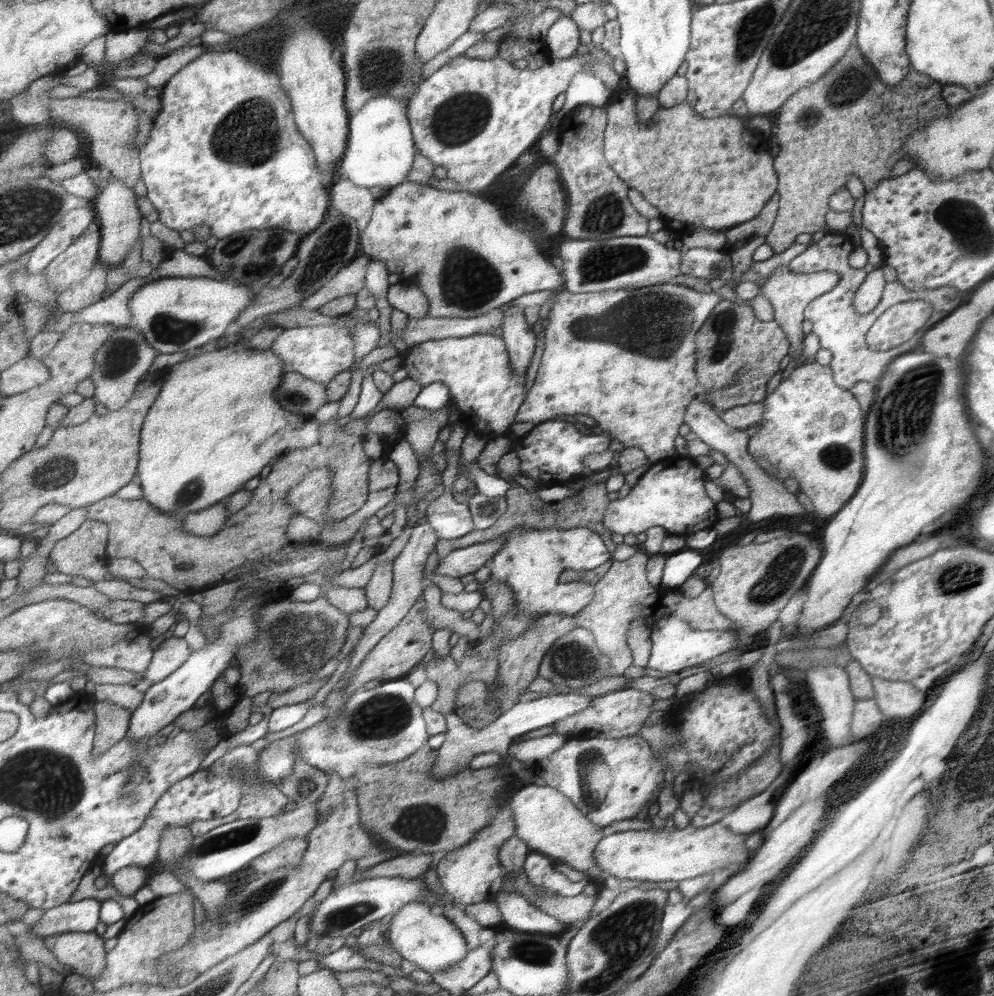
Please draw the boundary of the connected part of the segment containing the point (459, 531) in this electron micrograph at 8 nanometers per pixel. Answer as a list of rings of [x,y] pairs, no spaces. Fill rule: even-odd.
[[[445,486],[445,492],[425,510],[425,520],[431,522],[441,540],[457,540],[475,530],[471,506],[457,502],[453,494],[455,486]]]

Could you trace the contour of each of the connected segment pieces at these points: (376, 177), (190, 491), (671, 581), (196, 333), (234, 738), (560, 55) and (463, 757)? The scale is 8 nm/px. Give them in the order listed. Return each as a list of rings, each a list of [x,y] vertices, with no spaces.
[[[379,96],[369,100],[369,104],[365,104],[359,112],[351,114],[349,150],[343,156],[337,176],[349,178],[361,188],[391,186],[393,190],[395,186],[407,182],[409,172],[413,170],[413,162],[417,160],[417,152],[419,148],[405,104],[391,96]]]
[[[237,342],[235,346],[229,346],[229,348],[225,348],[225,350],[207,352],[207,354],[203,354],[203,356],[195,356],[195,358],[191,358],[191,360],[185,360],[185,362],[181,362],[181,364],[173,366],[173,372],[171,372],[171,374],[169,374],[167,370],[161,370],[161,372],[165,372],[165,388],[163,388],[161,396],[157,398],[155,406],[151,408],[151,412],[147,414],[147,420],[145,420],[145,426],[143,426],[143,434],[141,434],[141,466],[139,466],[139,480],[141,480],[141,484],[143,484],[143,490],[145,490],[145,500],[149,500],[149,502],[151,502],[155,508],[163,510],[167,516],[193,514],[193,512],[209,510],[211,506],[217,506],[219,502],[227,502],[227,498],[231,498],[233,494],[237,494],[237,492],[245,490],[245,488],[247,488],[247,484],[249,484],[249,482],[251,482],[255,476],[259,476],[259,474],[261,474],[261,470],[263,470],[265,466],[275,466],[279,460],[283,460],[283,456],[287,456],[287,454],[291,454],[291,452],[295,452],[295,450],[299,450],[299,448],[311,448],[311,446],[315,446],[315,444],[319,442],[319,438],[321,438],[321,422],[313,420],[311,416],[303,416],[303,414],[295,414],[295,412],[291,412],[291,410],[285,410],[285,406],[281,406],[281,402],[279,402],[279,398],[277,398],[277,390],[279,390],[279,388],[281,388],[281,384],[283,384],[285,370],[283,370],[283,360],[281,360],[279,356],[275,356],[273,352],[251,352],[251,350],[247,350],[247,348],[245,348],[245,344],[243,344],[243,342]]]
[[[683,548],[679,552],[667,554],[665,558],[665,568],[663,568],[663,578],[661,578],[661,588],[677,588],[681,586],[687,578],[691,578],[691,572],[703,564],[703,556],[697,550]]]
[[[169,276],[157,280],[145,280],[145,284],[133,292],[129,310],[133,316],[133,328],[141,330],[149,344],[161,354],[187,352],[189,348],[201,348],[211,340],[223,338],[229,324],[237,322],[247,306],[257,300],[253,288],[235,284],[231,280],[201,278],[201,276]]]
[[[261,720],[259,724],[247,724],[245,726],[245,730],[241,730],[241,732],[237,732],[237,734],[229,734],[225,740],[221,740],[205,758],[203,758],[203,762],[201,762],[201,766],[199,766],[199,770],[207,770],[215,760],[219,760],[225,752],[231,752],[235,746],[241,746],[241,744],[253,744],[255,740],[259,740],[261,736],[265,736],[267,734],[267,724],[269,724],[269,720]]]
[[[565,16],[561,18],[551,30],[549,36],[545,38],[545,46],[551,50],[553,60],[569,60],[577,56],[577,48],[583,46],[581,44],[581,26]]]
[[[553,694],[553,696],[543,696],[539,700],[531,700],[531,702],[517,702],[517,706],[513,706],[511,710],[507,710],[499,720],[495,720],[491,726],[483,728],[483,730],[475,730],[469,728],[463,720],[461,714],[451,712],[447,714],[447,722],[449,722],[449,732],[447,732],[447,740],[445,744],[439,748],[439,760],[437,760],[437,768],[435,768],[435,778],[447,778],[447,776],[455,776],[457,772],[463,772],[469,768],[469,762],[475,754],[481,752],[497,752],[499,756],[505,756],[505,760],[511,764],[509,770],[513,770],[515,776],[519,776],[521,780],[531,780],[529,776],[525,776],[521,772],[521,764],[517,758],[509,756],[511,746],[515,744],[513,740],[521,734],[527,734],[531,730],[543,728],[543,726],[551,726],[563,718],[569,718],[571,714],[579,714],[583,710],[587,710],[593,704],[593,696],[583,696],[583,694]]]

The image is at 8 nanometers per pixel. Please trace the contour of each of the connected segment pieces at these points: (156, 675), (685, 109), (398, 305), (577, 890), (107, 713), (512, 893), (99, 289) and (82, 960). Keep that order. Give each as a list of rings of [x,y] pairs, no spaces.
[[[169,638],[159,642],[157,654],[153,658],[153,664],[145,672],[145,680],[151,682],[151,686],[163,682],[173,674],[173,670],[179,670],[189,658],[191,658],[191,648],[185,638]]]
[[[633,90],[623,92],[623,94],[615,94],[615,96],[611,98],[611,102],[609,102],[609,106],[607,106],[607,110],[609,110],[609,128],[607,128],[607,134],[605,134],[605,154],[607,154],[607,160],[609,160],[609,164],[613,166],[613,170],[617,170],[617,174],[621,174],[621,178],[625,178],[625,182],[627,182],[633,190],[639,190],[639,192],[645,196],[645,200],[661,212],[661,216],[665,218],[665,228],[669,228],[669,230],[673,230],[673,232],[679,232],[681,236],[689,236],[689,234],[693,234],[693,230],[697,230],[697,228],[707,228],[707,230],[717,230],[717,232],[723,230],[723,232],[725,232],[725,230],[731,230],[731,228],[735,228],[735,226],[739,226],[739,224],[747,224],[749,220],[753,220],[753,218],[767,206],[767,202],[771,200],[771,196],[777,192],[779,176],[777,176],[775,166],[773,166],[773,160],[775,160],[775,158],[771,158],[771,154],[769,154],[771,140],[765,138],[765,136],[761,136],[757,130],[755,130],[755,134],[751,134],[751,132],[745,128],[745,124],[743,124],[741,118],[731,116],[731,114],[727,114],[727,116],[717,116],[717,118],[701,118],[701,116],[693,110],[693,106],[685,100],[685,102],[681,102],[681,104],[677,104],[677,106],[671,106],[671,108],[663,108],[663,106],[661,106],[659,110],[655,110],[655,112],[651,112],[651,114],[645,114],[645,118],[639,120],[637,106],[639,106],[639,96],[637,96]]]
[[[399,280],[391,286],[389,304],[395,310],[403,310],[409,318],[427,318],[429,300],[423,296],[417,284],[411,284],[409,280]]]
[[[531,852],[525,864],[525,870],[531,878],[531,882],[539,888],[547,888],[547,890],[555,890],[563,896],[579,896],[585,886],[591,886],[591,880],[585,876],[583,882],[571,882],[563,872],[555,870],[557,860],[547,856],[547,854],[539,854],[539,852]]]
[[[95,700],[95,710],[101,720],[97,728],[95,758],[103,758],[111,748],[115,748],[129,736],[133,712],[113,702],[99,702],[99,700]]]
[[[503,888],[495,896],[495,902],[499,902],[505,928],[513,928],[515,932],[539,932],[551,936],[553,932],[561,934],[561,930],[565,928],[565,922],[543,912],[533,902],[529,902],[525,894],[517,890]]]
[[[99,260],[93,274],[89,274],[89,278],[85,278],[79,286],[71,286],[69,290],[61,292],[59,304],[63,308],[63,314],[83,312],[85,308],[101,302],[101,294],[107,290],[107,274],[111,270],[113,268],[109,264]]]
[[[63,932],[57,936],[51,952],[55,960],[73,966],[73,970],[87,976],[87,980],[107,968],[107,940],[97,932]]]

